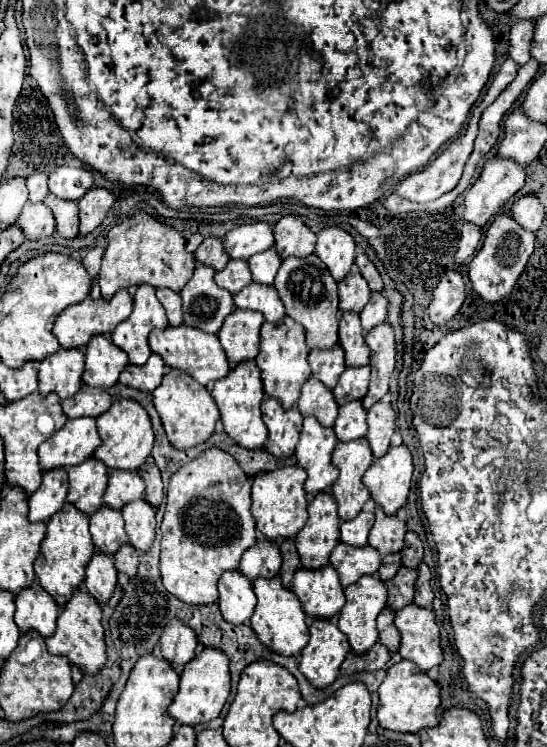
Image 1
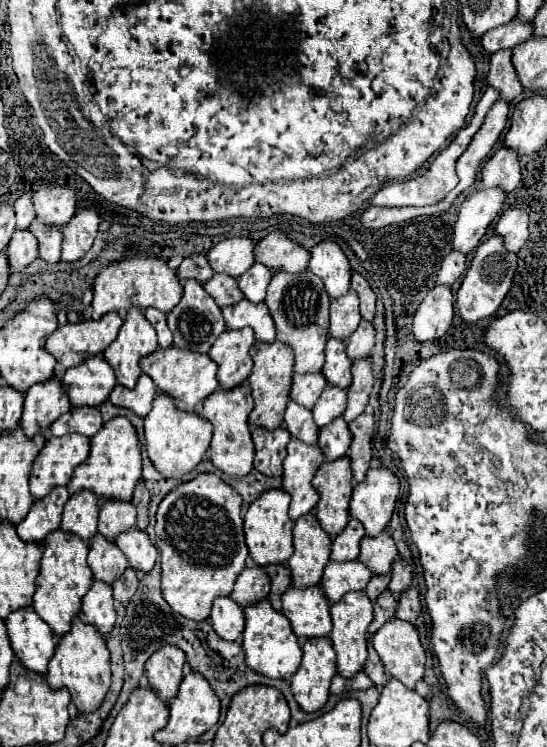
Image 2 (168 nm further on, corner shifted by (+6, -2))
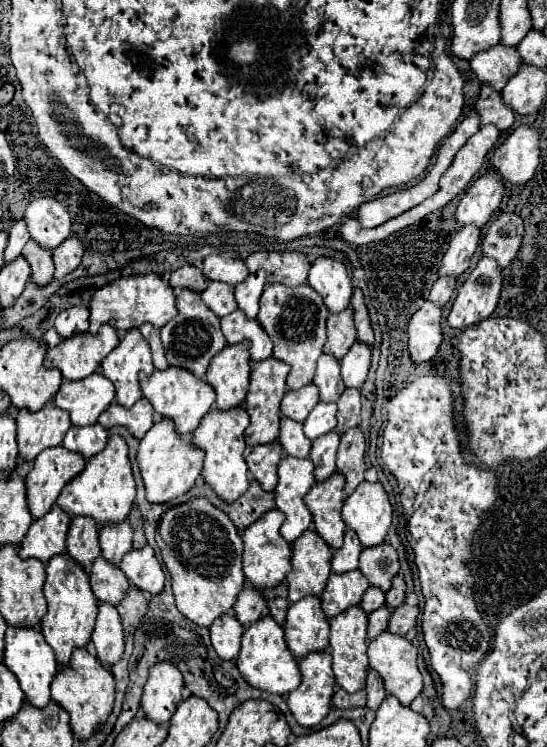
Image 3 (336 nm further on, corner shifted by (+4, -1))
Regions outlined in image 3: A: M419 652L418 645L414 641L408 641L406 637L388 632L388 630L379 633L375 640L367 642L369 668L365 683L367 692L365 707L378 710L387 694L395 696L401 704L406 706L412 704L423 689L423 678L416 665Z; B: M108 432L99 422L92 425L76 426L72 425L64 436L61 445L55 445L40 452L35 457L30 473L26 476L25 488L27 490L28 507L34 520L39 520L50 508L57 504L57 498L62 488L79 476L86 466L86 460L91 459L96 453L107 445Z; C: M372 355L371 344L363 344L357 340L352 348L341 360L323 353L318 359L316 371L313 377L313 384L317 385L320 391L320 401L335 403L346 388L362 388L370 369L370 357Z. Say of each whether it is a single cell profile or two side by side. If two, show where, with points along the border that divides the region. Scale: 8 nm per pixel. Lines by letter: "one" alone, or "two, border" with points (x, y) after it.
A: two, border (369, 668), (377, 672), (383, 681), (387, 693)
B: two, border (61, 443), (70, 451), (79, 452), (85, 460)
C: two, border (340, 360), (340, 376), (346, 387)

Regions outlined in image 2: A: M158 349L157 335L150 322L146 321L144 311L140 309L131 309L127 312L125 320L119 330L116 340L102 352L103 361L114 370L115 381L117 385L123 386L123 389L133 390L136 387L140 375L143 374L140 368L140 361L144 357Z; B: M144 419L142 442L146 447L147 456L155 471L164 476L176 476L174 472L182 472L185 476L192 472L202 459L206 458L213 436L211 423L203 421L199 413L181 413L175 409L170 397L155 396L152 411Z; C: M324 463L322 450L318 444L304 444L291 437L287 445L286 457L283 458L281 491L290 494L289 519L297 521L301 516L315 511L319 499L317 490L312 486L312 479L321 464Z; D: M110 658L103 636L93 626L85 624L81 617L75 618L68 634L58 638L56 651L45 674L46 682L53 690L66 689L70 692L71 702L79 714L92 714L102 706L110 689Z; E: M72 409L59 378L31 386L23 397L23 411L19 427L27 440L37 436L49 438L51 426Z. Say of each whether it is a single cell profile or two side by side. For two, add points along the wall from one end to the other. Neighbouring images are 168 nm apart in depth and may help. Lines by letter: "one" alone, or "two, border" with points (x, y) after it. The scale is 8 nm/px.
A: one
B: one
C: one
D: one
E: one

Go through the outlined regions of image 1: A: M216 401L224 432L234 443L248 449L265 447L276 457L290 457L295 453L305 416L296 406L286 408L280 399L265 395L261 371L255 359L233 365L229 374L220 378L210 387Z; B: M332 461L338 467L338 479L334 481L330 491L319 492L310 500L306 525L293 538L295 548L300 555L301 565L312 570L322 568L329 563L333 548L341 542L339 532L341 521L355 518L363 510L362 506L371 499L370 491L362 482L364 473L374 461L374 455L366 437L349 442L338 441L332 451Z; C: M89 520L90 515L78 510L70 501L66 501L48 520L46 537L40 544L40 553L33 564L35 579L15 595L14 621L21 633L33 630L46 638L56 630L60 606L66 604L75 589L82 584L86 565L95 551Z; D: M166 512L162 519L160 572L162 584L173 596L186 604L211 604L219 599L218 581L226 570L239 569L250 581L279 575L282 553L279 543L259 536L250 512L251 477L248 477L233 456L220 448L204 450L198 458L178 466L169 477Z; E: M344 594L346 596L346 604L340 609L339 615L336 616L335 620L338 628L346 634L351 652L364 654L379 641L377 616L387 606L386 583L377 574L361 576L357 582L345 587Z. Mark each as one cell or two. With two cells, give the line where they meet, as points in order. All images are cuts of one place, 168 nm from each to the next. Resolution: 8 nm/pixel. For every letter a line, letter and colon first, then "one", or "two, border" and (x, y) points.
A: two, border (265, 395), (260, 405), (261, 419), (267, 431), (265, 446)
B: two, border (330, 491), (337, 504), (337, 515), (341, 520)
C: two, border (35, 579), (47, 592), (59, 606)
D: two, border (258, 535), (253, 543), (241, 554), (239, 568)
E: one

